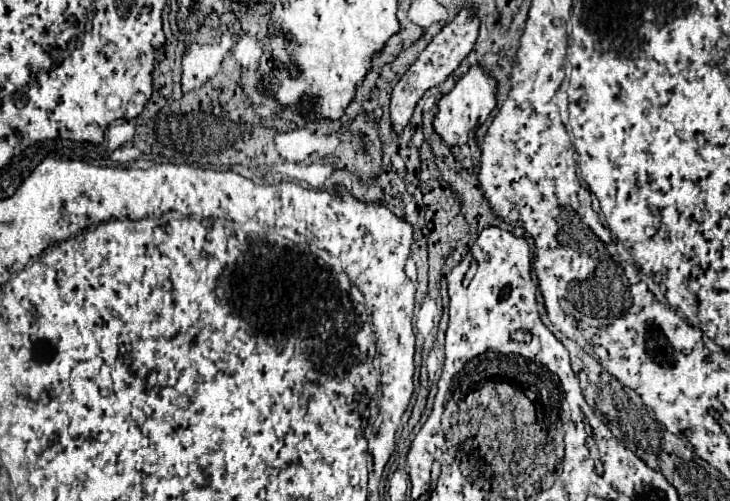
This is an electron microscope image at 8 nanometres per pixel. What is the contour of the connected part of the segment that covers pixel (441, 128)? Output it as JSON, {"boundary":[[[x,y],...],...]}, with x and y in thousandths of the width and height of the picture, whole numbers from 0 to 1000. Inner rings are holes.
{"boundary":[[[647,132],[600,204],[600,224],[595,232],[595,259],[605,275],[605,283],[616,295],[633,291],[641,283],[641,271],[647,259],[652,259],[658,248],[666,244],[671,224],[679,216],[679,164],[666,148],[663,136]]]}

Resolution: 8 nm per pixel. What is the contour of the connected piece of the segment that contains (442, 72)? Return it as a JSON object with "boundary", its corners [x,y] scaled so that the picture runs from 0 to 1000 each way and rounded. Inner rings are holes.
{"boundary":[[[641,16],[630,20],[630,28],[603,60],[603,68],[584,92],[584,100],[575,108],[575,116],[540,168],[537,196],[534,196],[534,240],[537,240],[537,259],[542,263],[542,271],[551,271],[553,255],[562,244],[567,212],[578,196],[578,188],[584,180],[605,168],[627,136],[627,128],[647,104],[652,72],[655,72],[655,52],[658,52],[658,40],[652,36],[652,28],[647,28]]]}

